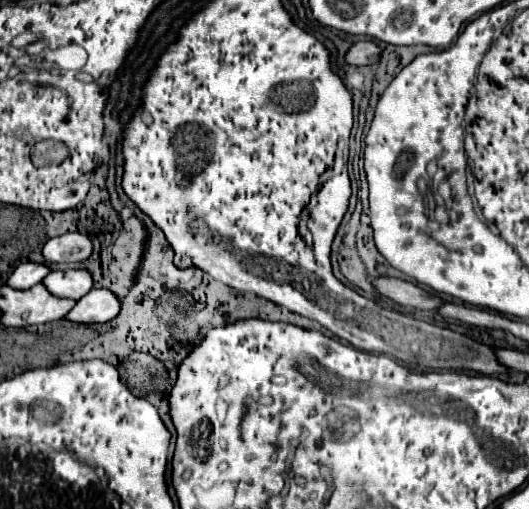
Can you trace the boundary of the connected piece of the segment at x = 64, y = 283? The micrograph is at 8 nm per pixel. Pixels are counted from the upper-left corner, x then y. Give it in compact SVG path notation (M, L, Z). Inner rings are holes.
M67 268L53 270L43 278L43 286L57 298L73 298L79 300L93 288L91 274L83 268Z

